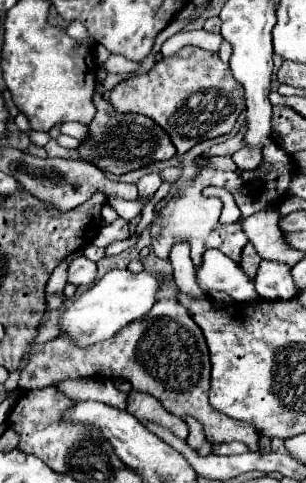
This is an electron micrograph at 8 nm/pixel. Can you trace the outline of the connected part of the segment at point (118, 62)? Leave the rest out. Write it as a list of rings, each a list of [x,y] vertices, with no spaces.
[[[113,53],[113,55],[103,63],[103,67],[107,69],[107,73],[127,73],[127,71],[135,71],[139,65],[141,65],[141,63],[131,61],[131,59],[127,59],[127,57],[123,57],[123,55],[117,55],[117,53]]]

